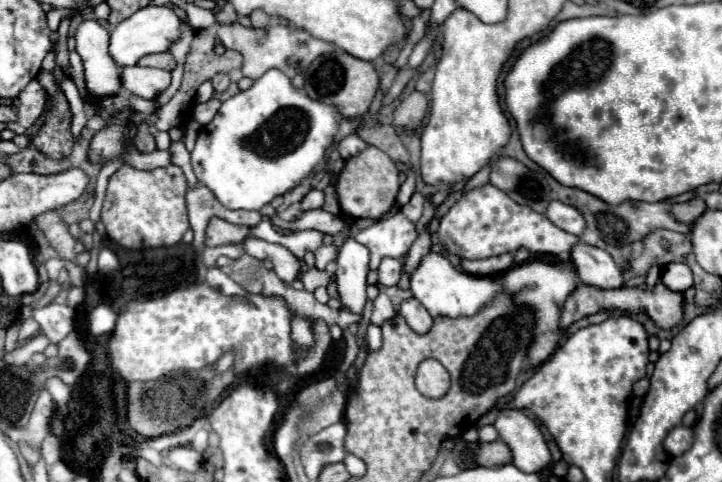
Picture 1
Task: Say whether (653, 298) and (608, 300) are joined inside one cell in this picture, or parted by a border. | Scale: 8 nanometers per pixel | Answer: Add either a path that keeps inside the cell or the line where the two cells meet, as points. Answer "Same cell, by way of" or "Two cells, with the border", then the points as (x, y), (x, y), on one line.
Same cell, by way of (630, 294)

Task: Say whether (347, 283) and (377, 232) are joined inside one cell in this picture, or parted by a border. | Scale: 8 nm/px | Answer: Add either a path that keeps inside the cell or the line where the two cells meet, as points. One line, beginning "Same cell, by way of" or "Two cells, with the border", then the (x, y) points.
Two cells, with the border (371, 222), (369, 227), (359, 230), (355, 234), (355, 238), (369, 249), (371, 253), (370, 267), (372, 269)

